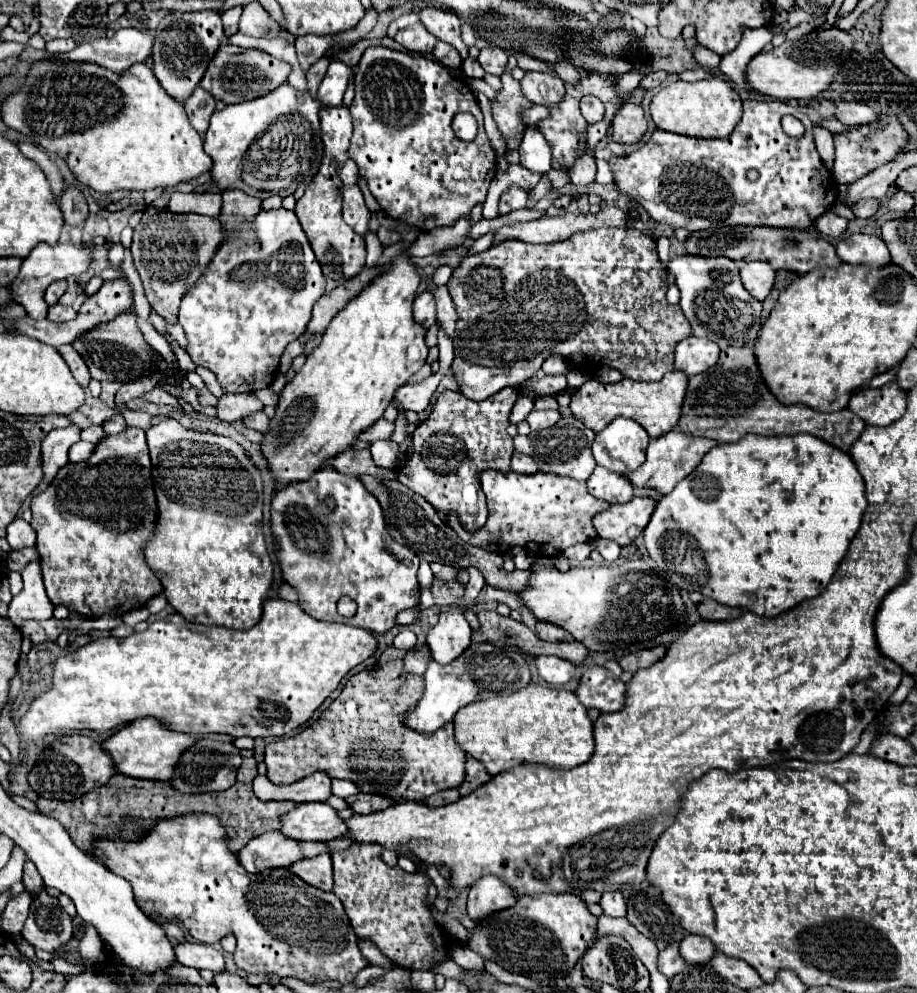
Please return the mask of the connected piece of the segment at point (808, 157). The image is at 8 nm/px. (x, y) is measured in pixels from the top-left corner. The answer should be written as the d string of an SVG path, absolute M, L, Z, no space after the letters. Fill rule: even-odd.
M747 100L743 102L743 118L727 138L705 140L689 138L673 132L657 130L651 140L643 144L637 152L613 158L611 170L615 174L615 184L621 192L637 200L653 220L675 228L685 228L689 232L723 228L723 226L771 226L771 228L809 228L821 214L825 214L837 202L839 190L833 174L821 162L817 148L813 144L811 120L797 108L771 100ZM791 114L799 118L805 126L801 138L791 138L781 128L781 118ZM757 170L759 178L749 180L747 172Z

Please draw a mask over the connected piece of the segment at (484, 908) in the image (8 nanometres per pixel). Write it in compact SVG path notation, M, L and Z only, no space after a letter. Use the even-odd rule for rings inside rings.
M485 876L475 886L471 886L467 912L469 918L481 920L481 916L491 916L493 912L509 908L515 902L517 900L513 896L513 890L505 882L501 882L495 876Z

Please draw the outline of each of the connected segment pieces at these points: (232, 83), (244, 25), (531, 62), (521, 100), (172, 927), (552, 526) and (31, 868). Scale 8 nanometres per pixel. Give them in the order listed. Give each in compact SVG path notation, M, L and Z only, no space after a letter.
M221 44L201 80L201 88L207 90L215 100L223 100L225 104L239 104L273 92L273 88L279 88L281 84L287 82L289 74L291 74L291 66L283 60L273 58L267 52Z
M251 2L251 4L243 6L239 32L257 36L257 38L277 38L281 34L281 26L263 10L261 4Z
M514 52L512 54L516 57L518 66L525 71L541 71L547 72L551 75L556 75L556 72L547 66L547 64L543 61L521 52Z
M510 73L501 74L501 82L503 82L503 88L499 92L499 102L491 104L491 112L493 112L493 120L497 122L499 130L507 138L507 148L515 150L519 148L521 138L513 138L513 134L525 128L519 116L519 108L529 108L533 104L525 100L525 96L521 94L519 82L513 80Z
M163 922L163 930L165 930L165 934L167 934L167 938L169 938L169 942L171 942L173 946L177 946L177 944L185 942L185 932L181 930L181 926L179 926L179 924Z
M485 470L481 472L481 490L485 492L489 502L489 520L479 532L467 532L454 512L445 516L445 522L467 544L475 544L477 548L489 548L491 552L521 546L535 556L537 544L553 546L563 552L577 542L591 542L595 540L595 528L591 524L591 518L597 512L609 508L605 500L599 500L589 494L585 482L543 472L501 474L497 470Z
M31 860L25 862L25 874L23 874L23 886L25 892L29 892L31 896L37 896L37 892L43 890L43 880L35 868L35 864Z

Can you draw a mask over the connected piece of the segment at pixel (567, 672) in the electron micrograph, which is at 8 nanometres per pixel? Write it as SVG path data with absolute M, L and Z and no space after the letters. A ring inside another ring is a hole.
M537 656L537 670L549 684L567 684L575 676L575 666L557 656Z

